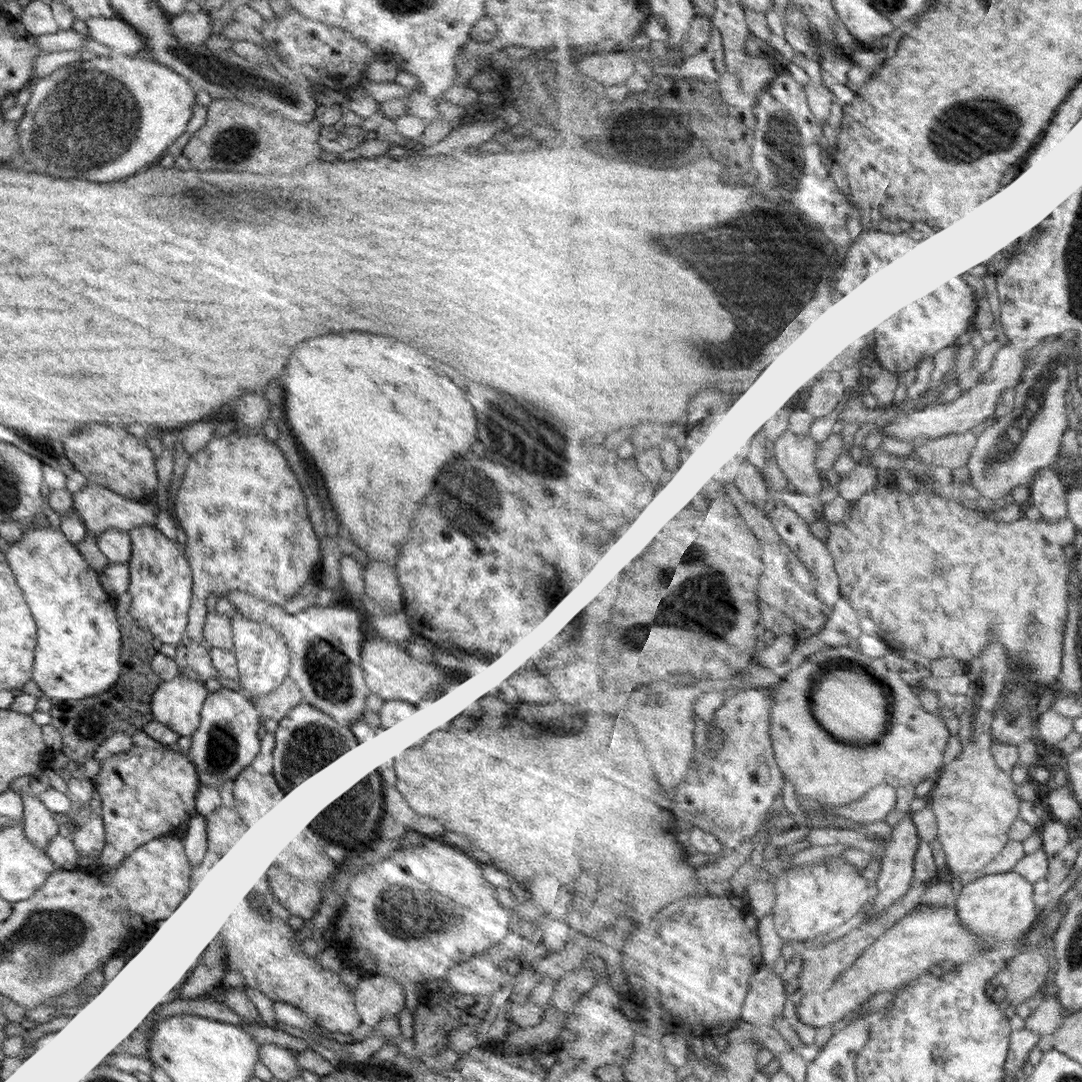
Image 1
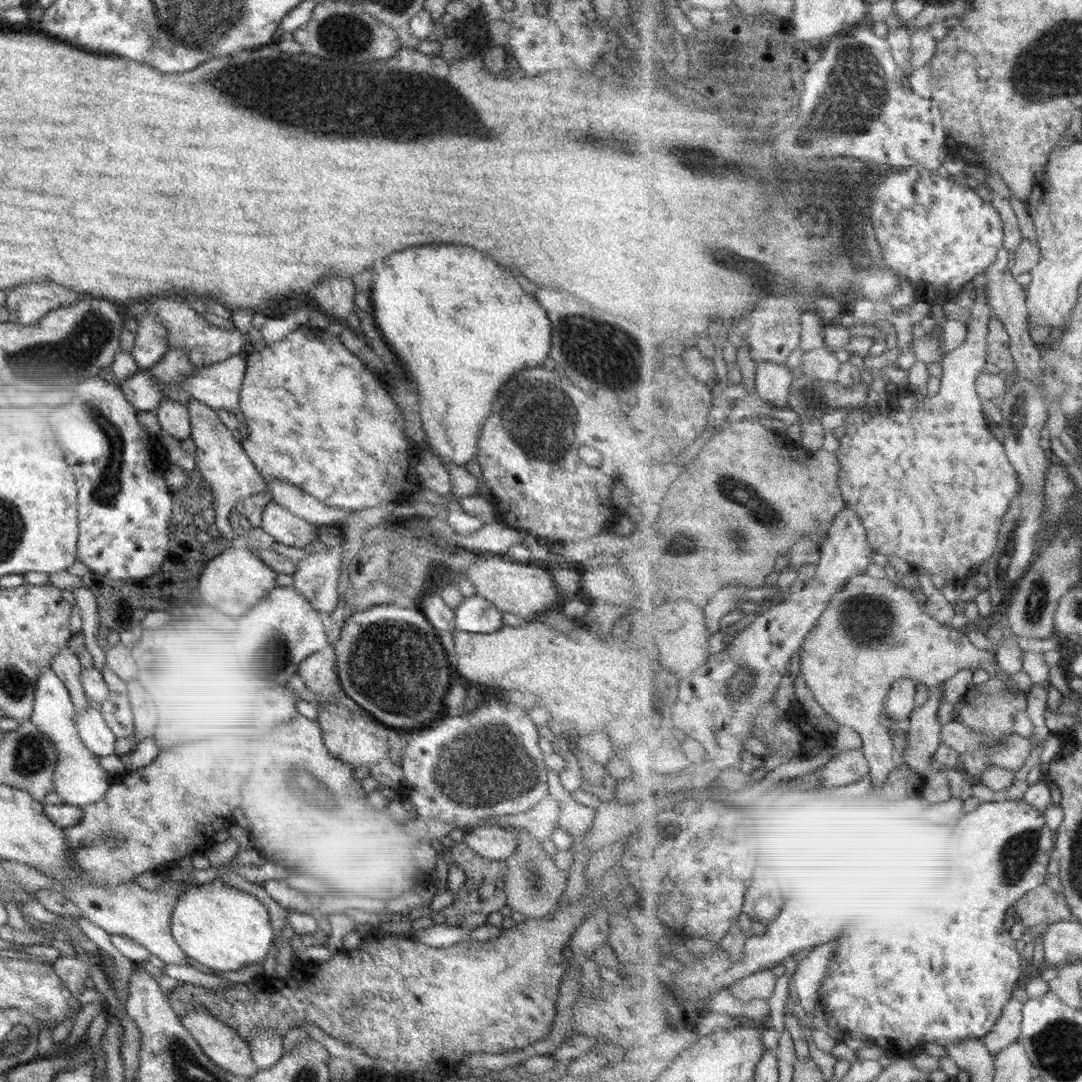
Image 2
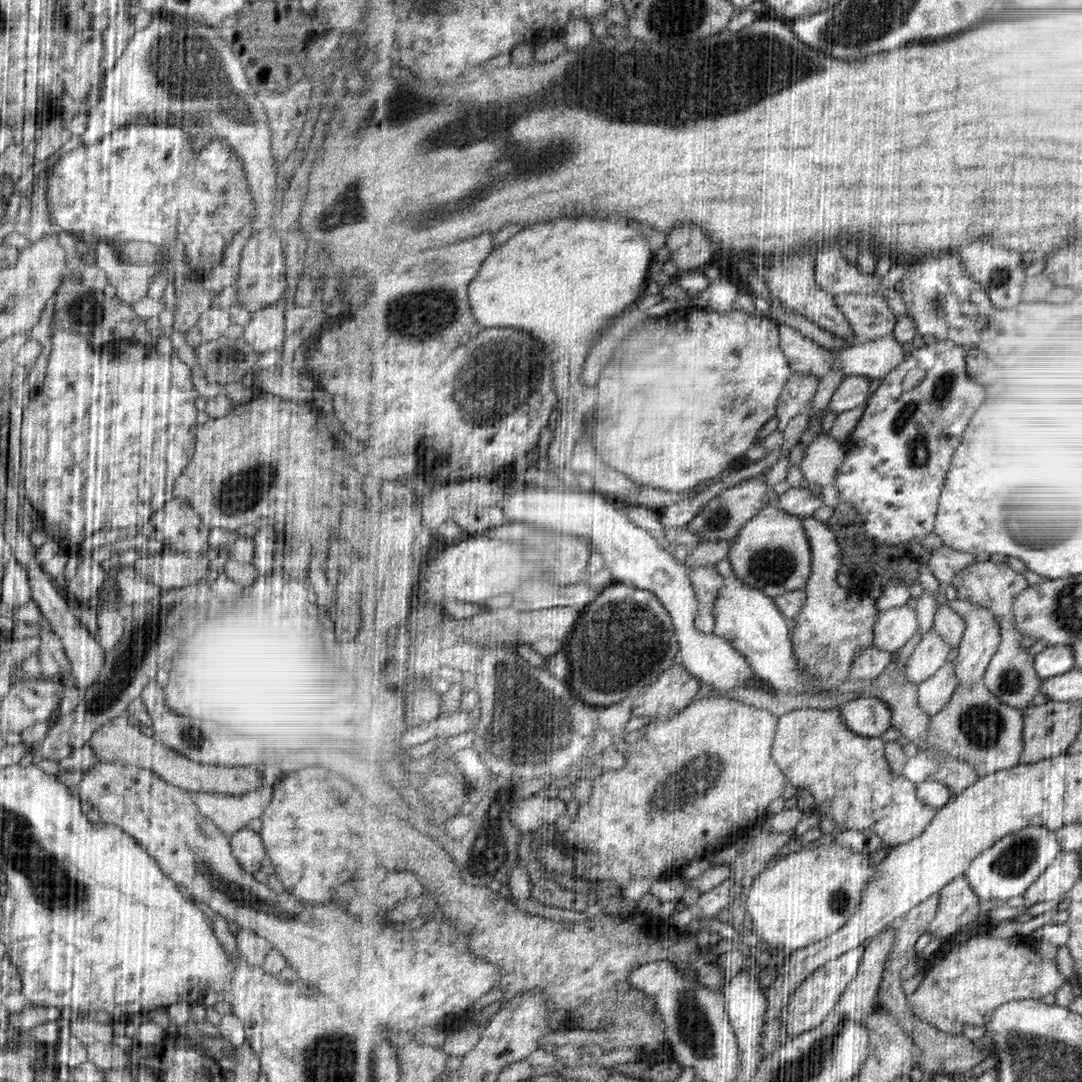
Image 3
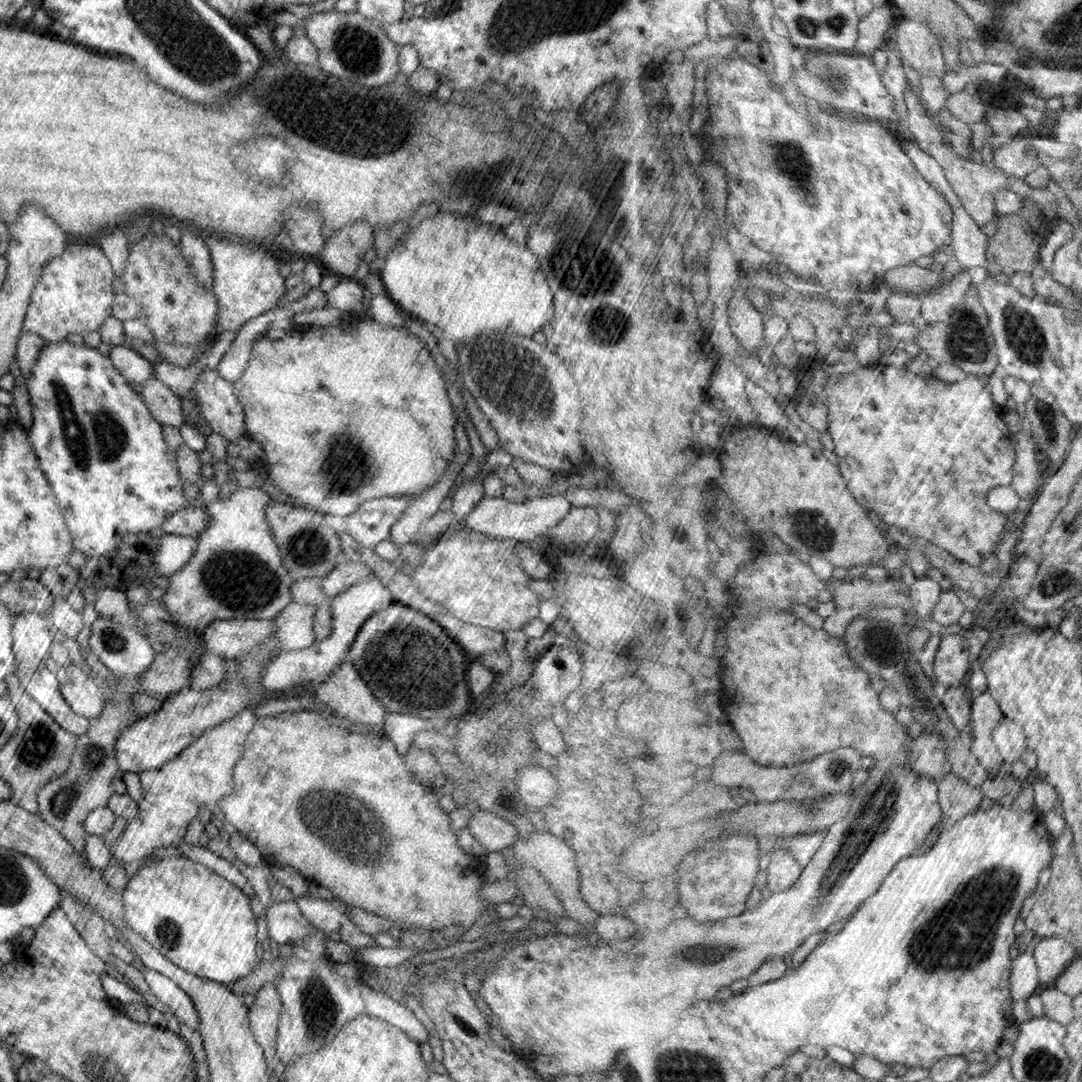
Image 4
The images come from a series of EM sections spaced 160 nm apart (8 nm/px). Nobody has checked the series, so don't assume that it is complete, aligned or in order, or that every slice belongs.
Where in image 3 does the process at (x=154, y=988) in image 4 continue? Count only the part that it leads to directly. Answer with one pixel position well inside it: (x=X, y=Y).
(x=814, y=1000)

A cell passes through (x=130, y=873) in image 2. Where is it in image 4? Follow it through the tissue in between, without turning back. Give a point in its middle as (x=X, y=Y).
(x=200, y=776)

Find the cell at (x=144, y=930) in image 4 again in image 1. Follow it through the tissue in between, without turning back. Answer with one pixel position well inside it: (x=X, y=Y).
(x=214, y=1060)

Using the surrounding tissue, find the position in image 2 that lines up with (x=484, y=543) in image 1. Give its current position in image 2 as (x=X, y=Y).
(x=564, y=462)

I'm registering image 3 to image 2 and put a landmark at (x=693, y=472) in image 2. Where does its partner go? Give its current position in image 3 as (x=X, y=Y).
(x=330, y=441)

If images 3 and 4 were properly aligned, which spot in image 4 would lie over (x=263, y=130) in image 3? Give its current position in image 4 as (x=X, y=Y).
(x=753, y=134)

